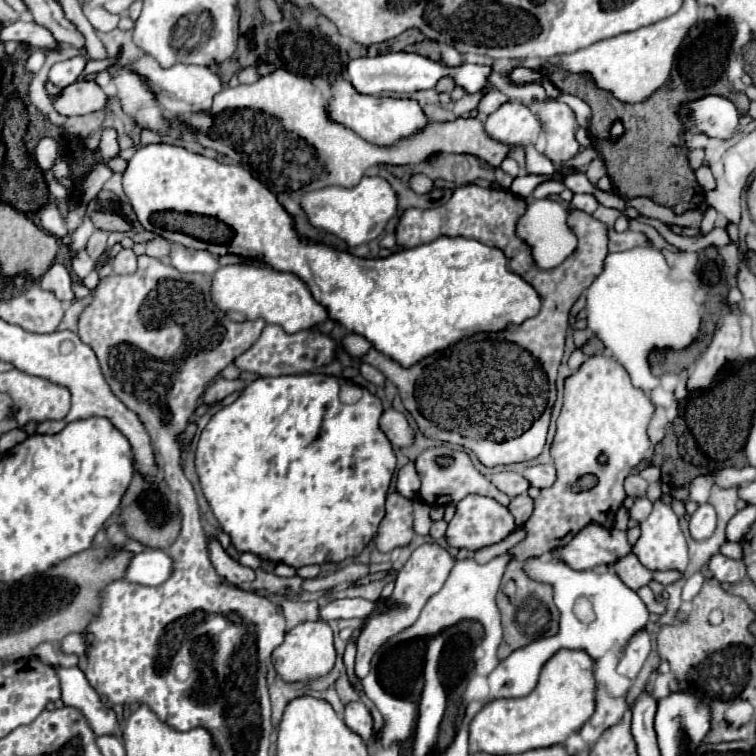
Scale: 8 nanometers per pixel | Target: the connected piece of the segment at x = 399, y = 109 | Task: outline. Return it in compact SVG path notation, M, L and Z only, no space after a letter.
M343 73L331 77L330 102L326 106L330 122L342 124L350 130L354 130L358 136L362 136L366 142L376 146L390 146L396 140L410 136L418 132L418 128L424 128L428 124L426 114L414 100L396 100L396 98L376 98L376 96L364 96L358 94L352 84L346 80Z

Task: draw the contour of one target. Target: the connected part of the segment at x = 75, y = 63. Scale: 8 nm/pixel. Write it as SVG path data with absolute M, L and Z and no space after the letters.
M76 56L76 58L70 58L70 60L64 60L64 62L56 62L52 68L50 68L50 74L48 74L48 80L58 86L58 88L66 88L68 84L76 82L80 72L84 70L84 64L86 60L82 56Z

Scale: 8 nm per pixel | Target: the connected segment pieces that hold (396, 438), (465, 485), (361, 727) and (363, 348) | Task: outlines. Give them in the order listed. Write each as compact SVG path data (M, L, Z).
M386 408L382 412L382 416L380 416L380 428L388 436L392 446L396 446L396 448L410 446L414 442L414 434L412 434L404 414L396 412L394 408Z
M438 446L438 448L428 448L424 450L416 460L416 470L418 476L422 480L422 488L420 488L420 498L430 504L430 506L446 506L446 504L456 504L462 498L466 498L468 494L482 494L488 498L494 498L496 502L500 502L502 506L508 506L508 496L504 492L500 492L496 486L490 484L490 480L486 480L472 464L472 460L468 458L466 452L462 450L452 450L446 446Z
M348 702L346 710L344 710L344 722L350 730L354 730L358 736L362 736L364 740L372 736L372 716L370 710L362 704L362 702Z
M348 334L348 336L342 340L342 346L344 346L344 350L346 350L350 356L354 356L354 358L364 356L364 354L372 348L370 342L368 342L364 336L358 336L358 334Z

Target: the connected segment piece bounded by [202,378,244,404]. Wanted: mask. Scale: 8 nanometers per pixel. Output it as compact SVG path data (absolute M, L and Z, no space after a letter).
M218 378L210 388L206 388L202 402L204 404L216 404L222 402L226 396L230 396L232 392L240 390L244 386L242 380L226 380L226 378Z

